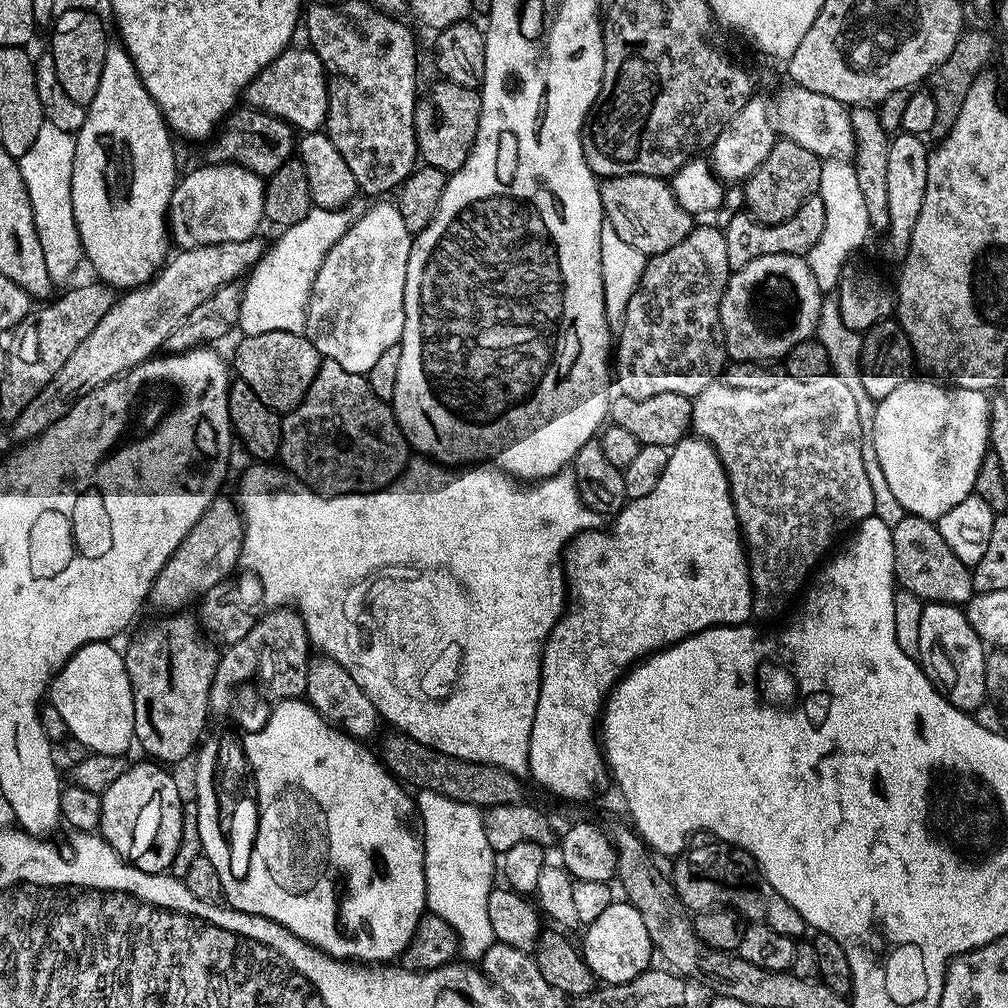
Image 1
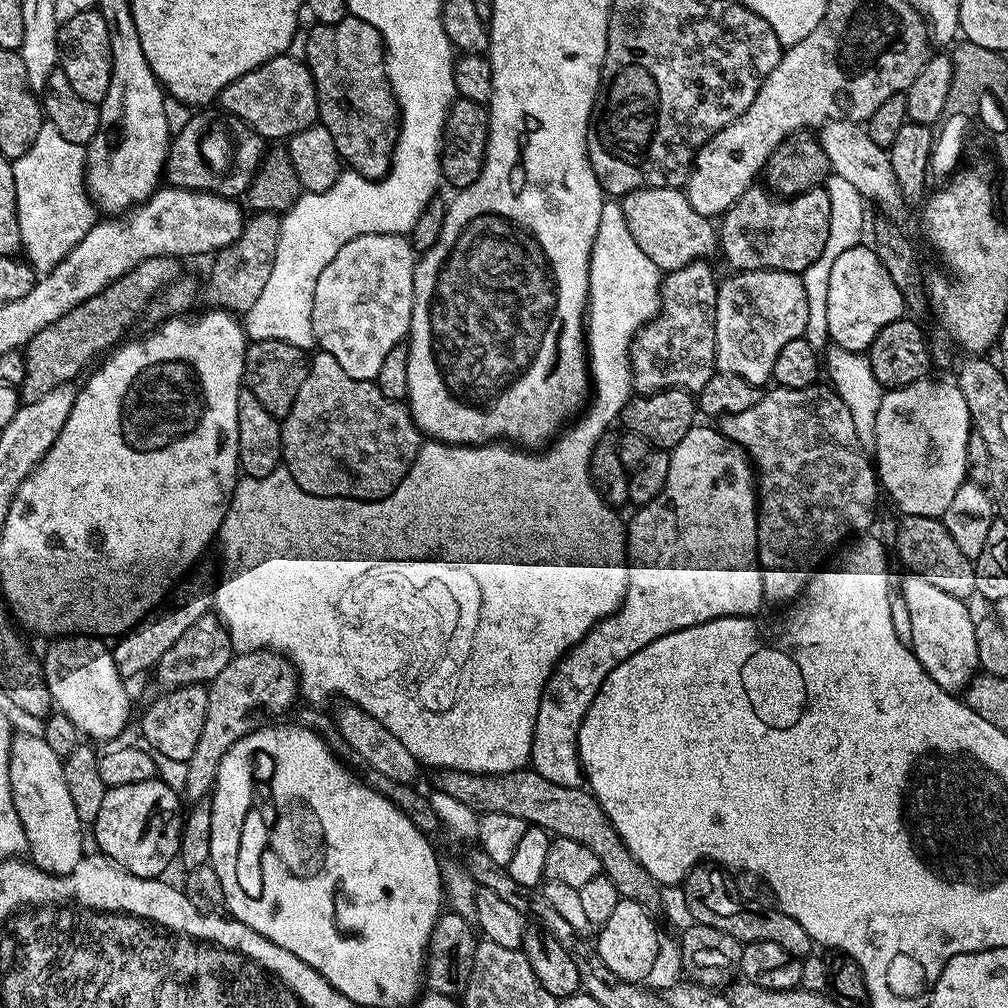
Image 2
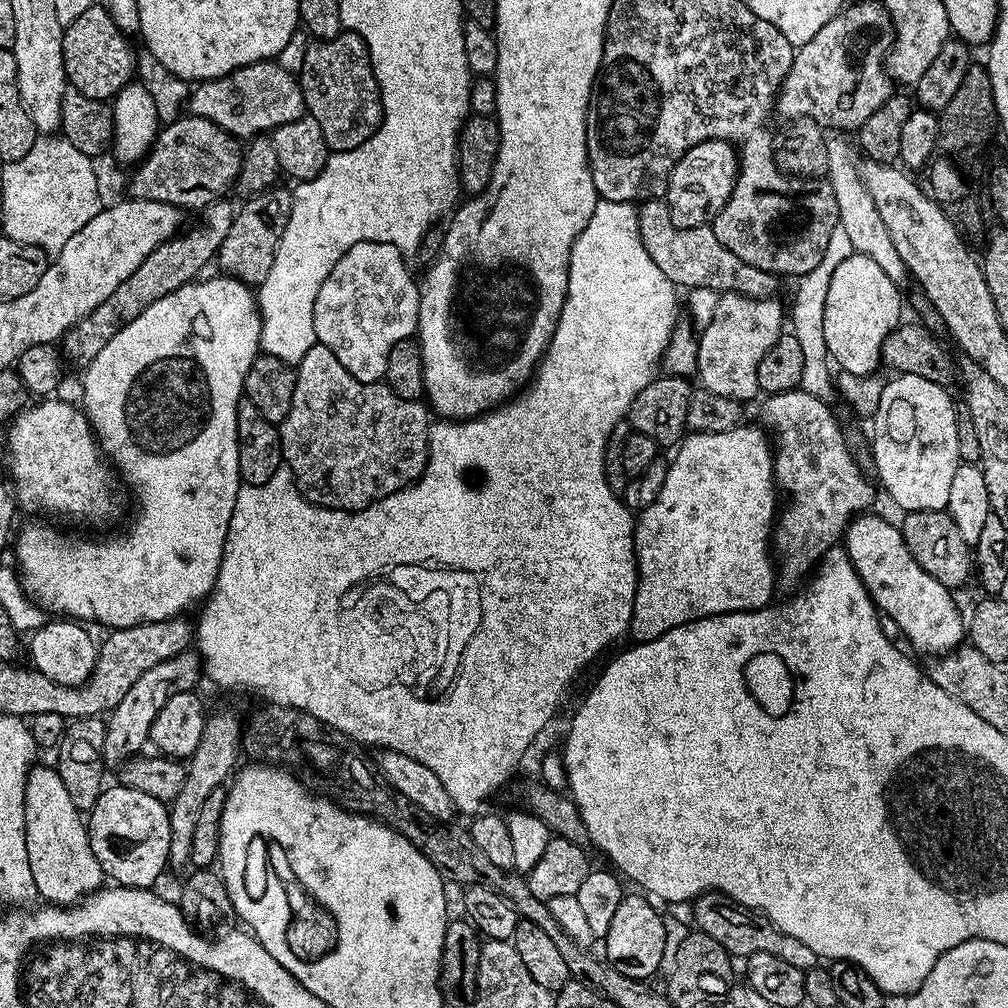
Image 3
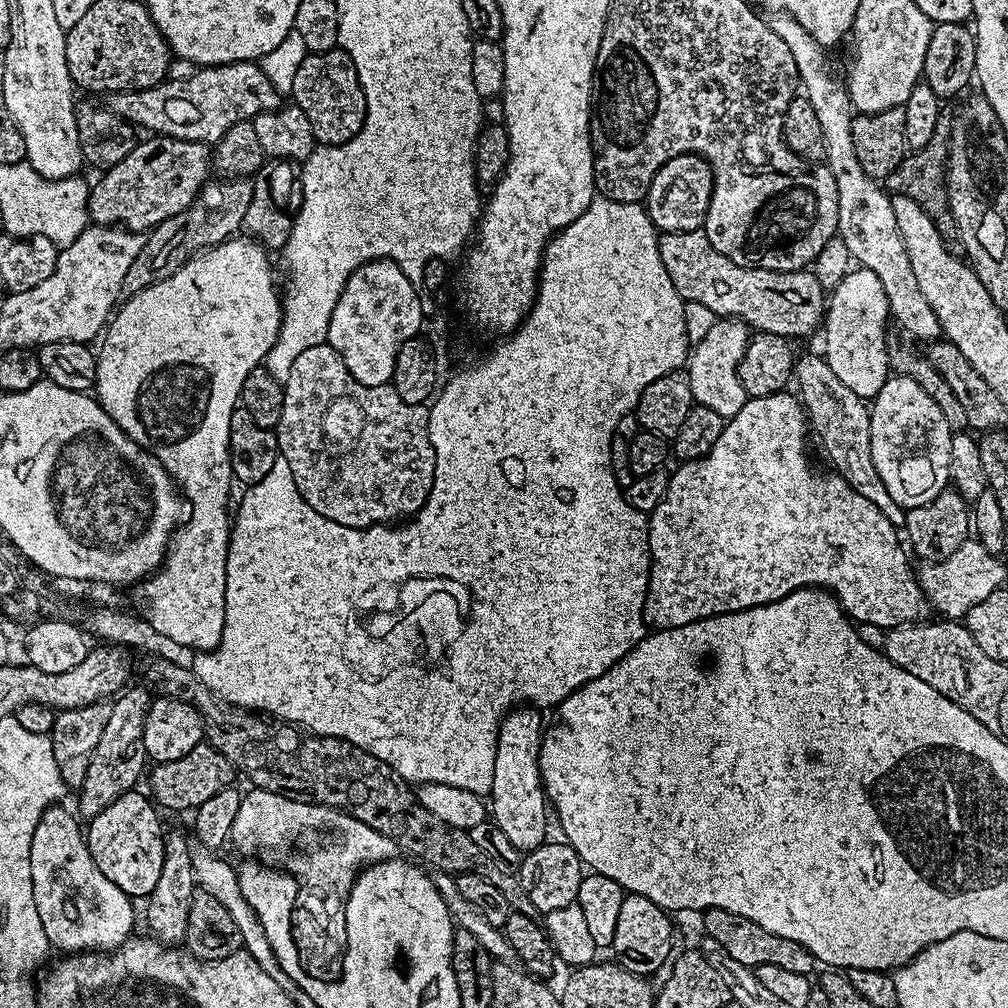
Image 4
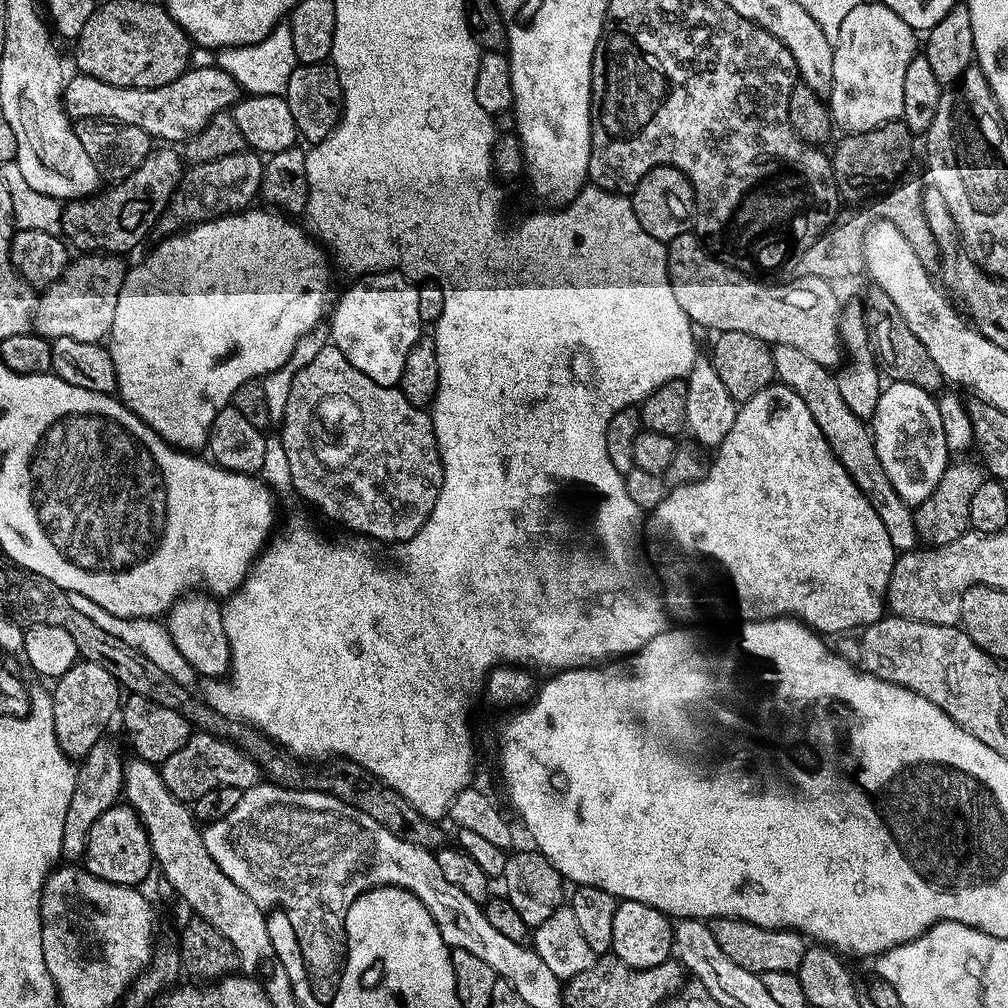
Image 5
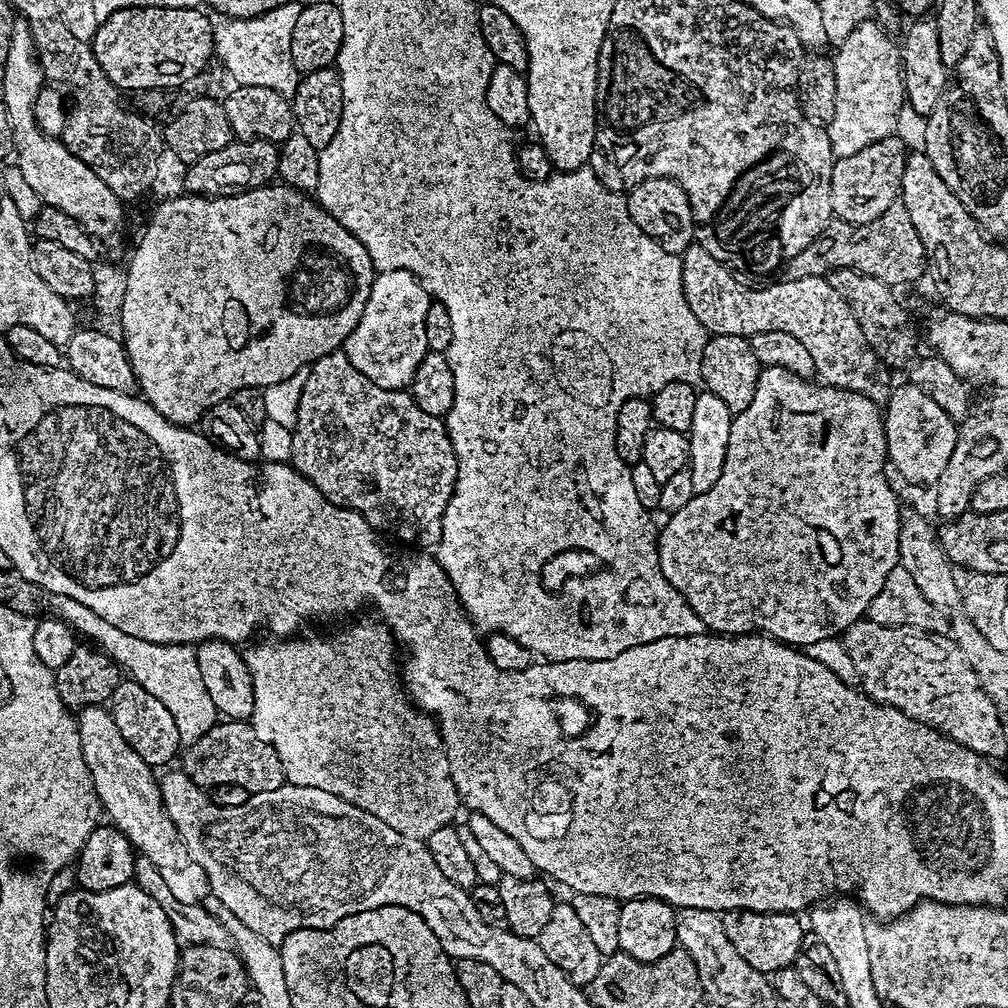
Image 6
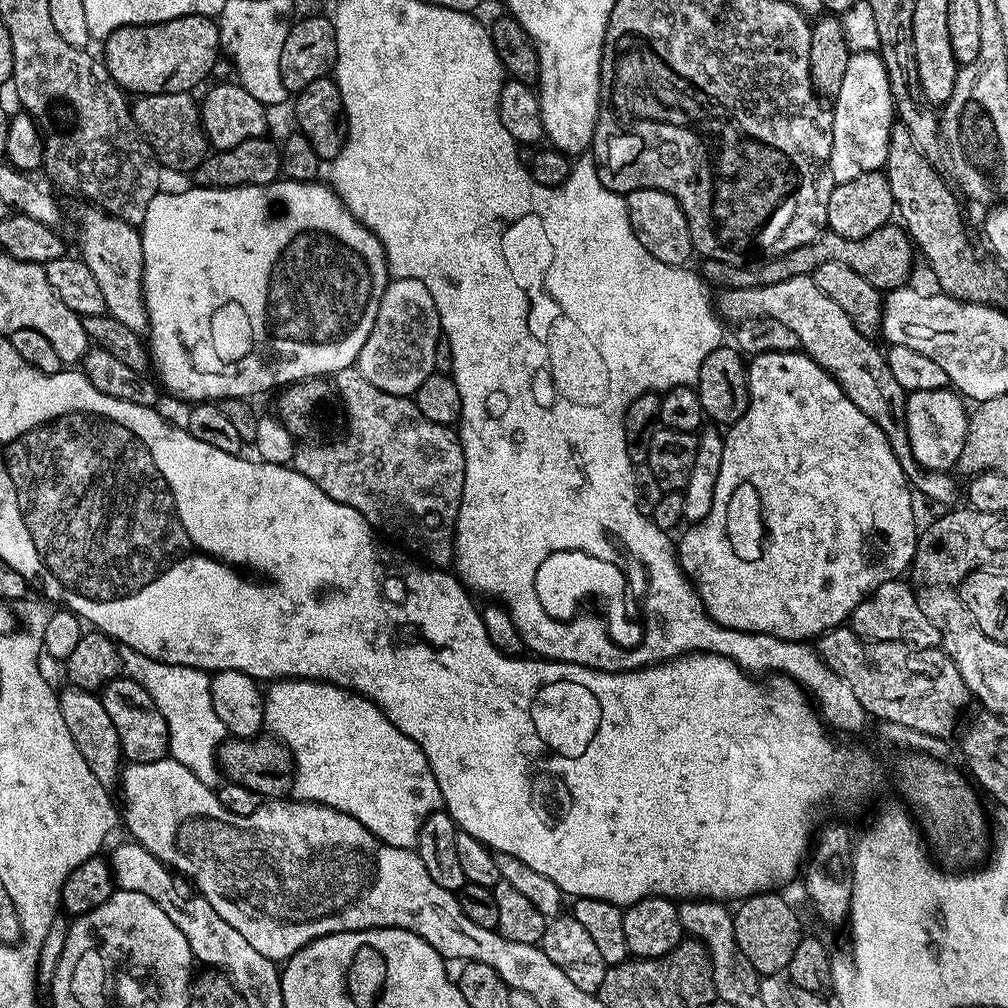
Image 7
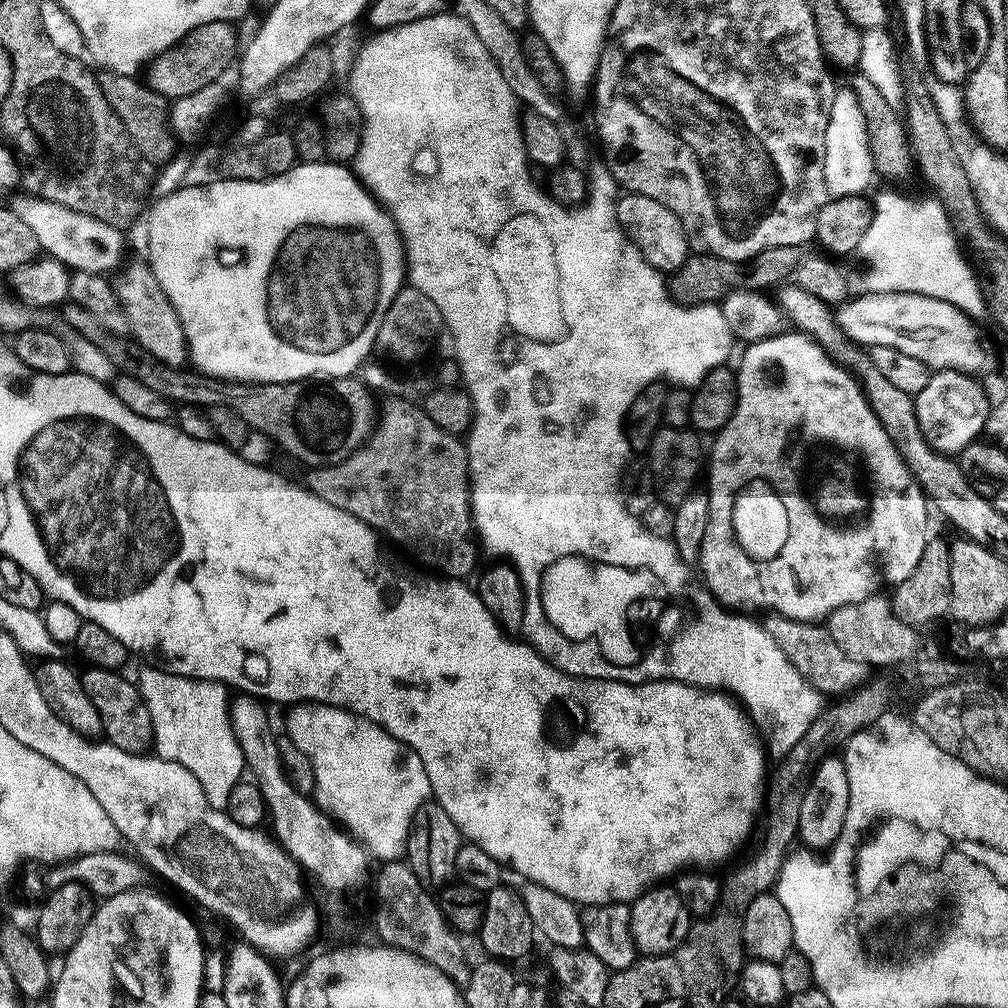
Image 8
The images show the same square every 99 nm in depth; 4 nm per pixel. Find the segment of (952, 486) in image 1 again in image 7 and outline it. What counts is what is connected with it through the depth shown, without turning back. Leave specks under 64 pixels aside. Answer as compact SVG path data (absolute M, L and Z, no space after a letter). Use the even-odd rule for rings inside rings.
M948 388L907 393L904 421L908 431L908 445L920 467L929 472L948 472L959 465L970 415L963 403L965 401Z

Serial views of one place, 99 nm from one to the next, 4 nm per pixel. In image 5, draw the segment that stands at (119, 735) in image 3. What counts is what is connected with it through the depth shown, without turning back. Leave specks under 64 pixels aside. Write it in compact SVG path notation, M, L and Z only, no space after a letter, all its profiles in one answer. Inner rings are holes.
M102 738L91 748L90 754L79 763L76 771L74 794L70 796L69 809L66 810L62 834L61 859L68 864L83 861L90 829L94 822L115 805L122 796L124 788L124 760L107 739Z

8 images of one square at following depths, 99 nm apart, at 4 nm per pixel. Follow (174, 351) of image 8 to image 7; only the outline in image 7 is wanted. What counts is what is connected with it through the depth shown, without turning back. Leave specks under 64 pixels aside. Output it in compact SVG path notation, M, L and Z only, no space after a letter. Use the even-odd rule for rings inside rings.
M84 206L80 212L79 259L90 266L90 274L102 290L107 315L113 316L122 326L144 334L148 330L148 311L144 301L144 251L141 229L127 224L117 216L104 212L95 206Z

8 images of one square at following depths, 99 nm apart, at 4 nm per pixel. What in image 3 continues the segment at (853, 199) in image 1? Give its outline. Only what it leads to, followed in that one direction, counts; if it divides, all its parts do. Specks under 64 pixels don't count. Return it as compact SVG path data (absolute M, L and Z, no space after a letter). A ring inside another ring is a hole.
M837 227L834 234L830 234L830 242L822 254L822 262L814 266L806 275L799 277L800 289L790 304L790 335L798 338L798 346L802 349L802 382L803 391L814 394L819 400L831 401L834 396L834 372L828 369L830 364L830 349L824 319L826 318L826 290L830 290L830 277L834 270L838 270L838 262L852 253L850 238L846 238L846 230Z

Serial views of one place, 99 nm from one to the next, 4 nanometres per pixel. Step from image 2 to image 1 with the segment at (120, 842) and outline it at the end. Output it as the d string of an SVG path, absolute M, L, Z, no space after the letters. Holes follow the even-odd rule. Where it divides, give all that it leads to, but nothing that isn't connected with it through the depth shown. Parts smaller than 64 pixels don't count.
M156 762L148 764L133 763L127 771L110 786L110 790L102 793L102 818L100 819L99 835L104 841L125 860L143 872L164 874L172 867L172 859L178 850L178 842L182 838L182 818L184 817L185 801L180 800L180 788L171 776L167 767Z

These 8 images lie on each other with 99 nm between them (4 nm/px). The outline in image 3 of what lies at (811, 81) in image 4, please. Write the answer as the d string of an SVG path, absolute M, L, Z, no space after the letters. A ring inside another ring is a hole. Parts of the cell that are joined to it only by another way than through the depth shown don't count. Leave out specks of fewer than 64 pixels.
M832 134L826 142L826 162L828 163L827 179L834 190L834 198L838 198L838 227L846 230L846 238L850 238L853 252L866 254L866 258L874 258L879 268L897 282L903 281L906 269L890 234L886 231L886 222L878 214L878 206L874 198L870 198L870 190L860 181L860 164L856 160L857 149L853 141L848 141L844 134Z

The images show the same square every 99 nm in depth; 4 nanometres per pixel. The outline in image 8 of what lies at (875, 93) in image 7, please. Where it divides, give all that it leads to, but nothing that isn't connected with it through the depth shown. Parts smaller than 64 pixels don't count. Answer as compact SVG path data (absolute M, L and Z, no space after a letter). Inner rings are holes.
M851 90L837 91L826 126L826 158L824 159L826 190L829 197L858 196L867 193L872 184L874 165L868 141L868 123L862 116L862 106Z

